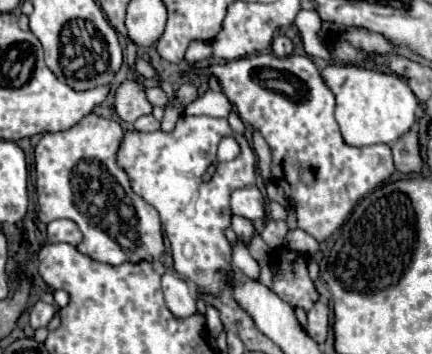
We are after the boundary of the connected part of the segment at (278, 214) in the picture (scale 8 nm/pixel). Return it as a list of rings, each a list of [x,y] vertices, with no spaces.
[[[270,201],[267,205],[267,215],[265,217],[265,223],[271,220],[286,220],[287,210],[280,204]]]

